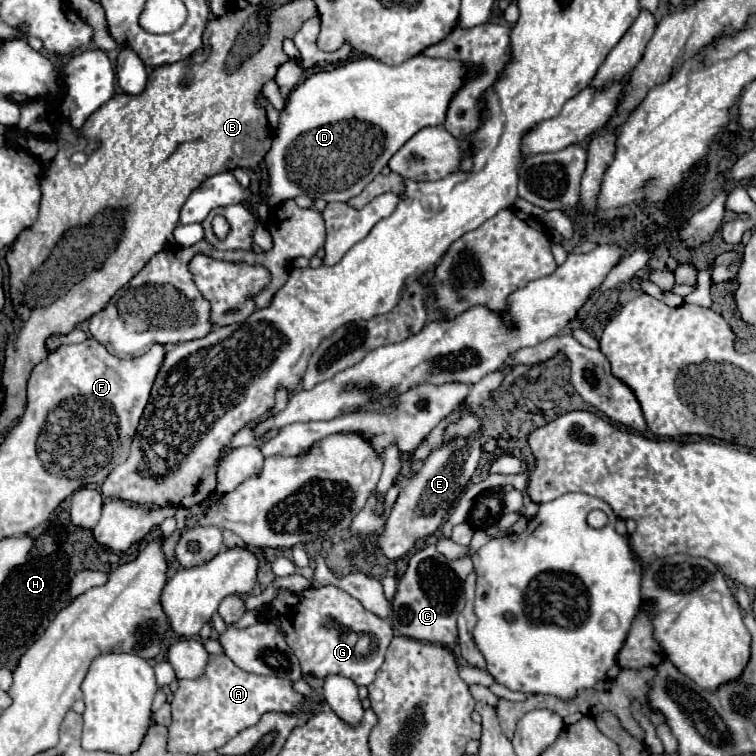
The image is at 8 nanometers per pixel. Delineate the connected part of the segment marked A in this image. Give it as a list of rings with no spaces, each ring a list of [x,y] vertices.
[[[220,654],[212,656],[210,664],[206,668],[206,674],[196,680],[178,680],[178,690],[174,692],[172,700],[172,724],[168,726],[168,750],[172,752],[186,752],[186,754],[198,754],[198,752],[208,752],[214,750],[222,744],[226,744],[234,734],[238,734],[244,728],[254,726],[260,716],[268,710],[294,710],[296,704],[300,702],[302,694],[292,690],[292,682],[284,678],[272,678],[272,676],[256,676],[240,670],[234,666],[234,662]]]

